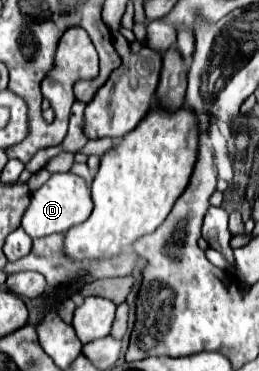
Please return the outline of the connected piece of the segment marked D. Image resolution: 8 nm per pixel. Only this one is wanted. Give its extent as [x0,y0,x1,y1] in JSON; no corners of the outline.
[21,173,93,239]

